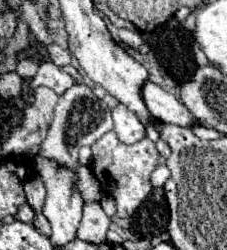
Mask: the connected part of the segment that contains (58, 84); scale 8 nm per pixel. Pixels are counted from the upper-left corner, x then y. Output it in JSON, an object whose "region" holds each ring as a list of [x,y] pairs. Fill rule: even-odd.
{"region":[[[44,60],[44,62],[41,62],[37,74],[31,79],[30,86],[32,88],[47,86],[58,95],[62,95],[75,82],[69,74],[58,69],[60,68],[52,63],[51,60]]]}

